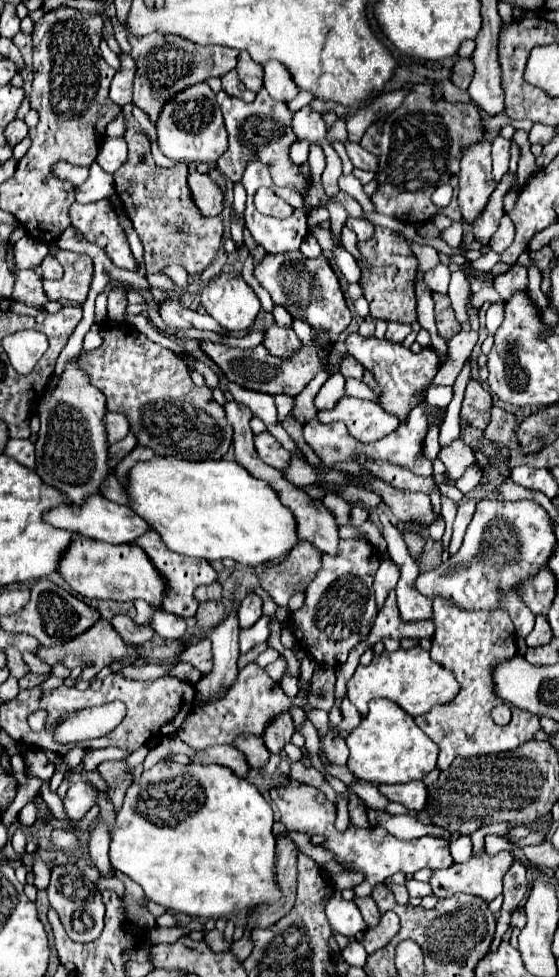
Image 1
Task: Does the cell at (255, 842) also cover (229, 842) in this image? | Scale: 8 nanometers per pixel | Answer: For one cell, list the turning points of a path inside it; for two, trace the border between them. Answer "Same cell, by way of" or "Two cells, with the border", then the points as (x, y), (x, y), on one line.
Same cell, by way of (242, 848)

